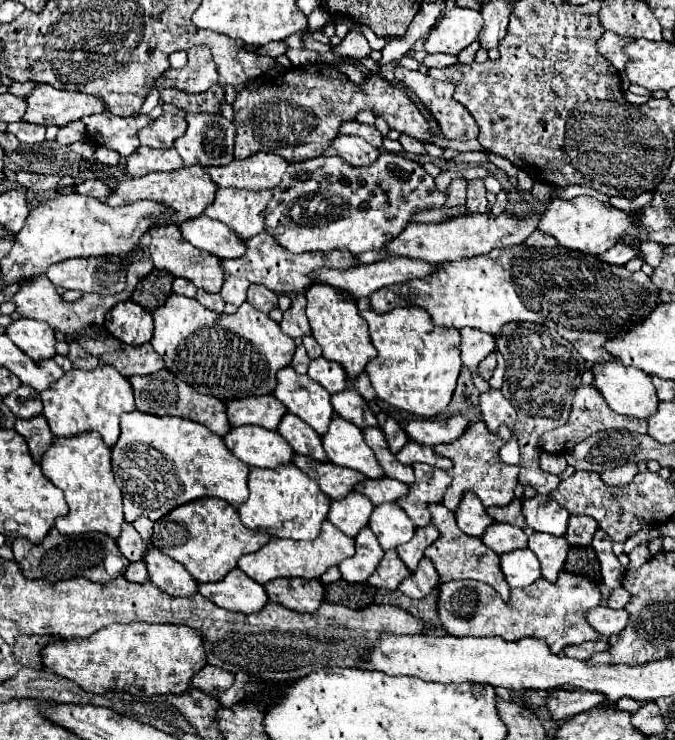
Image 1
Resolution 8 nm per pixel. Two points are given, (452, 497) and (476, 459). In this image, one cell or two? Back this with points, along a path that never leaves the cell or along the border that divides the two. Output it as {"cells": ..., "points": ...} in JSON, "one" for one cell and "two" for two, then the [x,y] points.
{"cells":"one","points":[[478,463]]}

